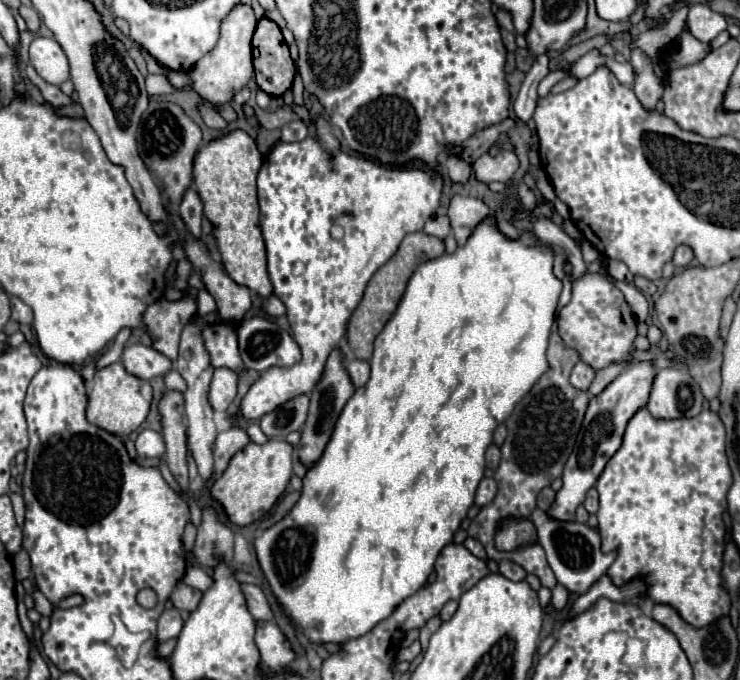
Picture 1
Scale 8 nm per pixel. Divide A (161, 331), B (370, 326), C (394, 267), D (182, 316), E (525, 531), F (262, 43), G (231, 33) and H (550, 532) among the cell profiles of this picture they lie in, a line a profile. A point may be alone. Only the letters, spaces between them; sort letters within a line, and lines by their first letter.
A D
B C
E
F
G
H

